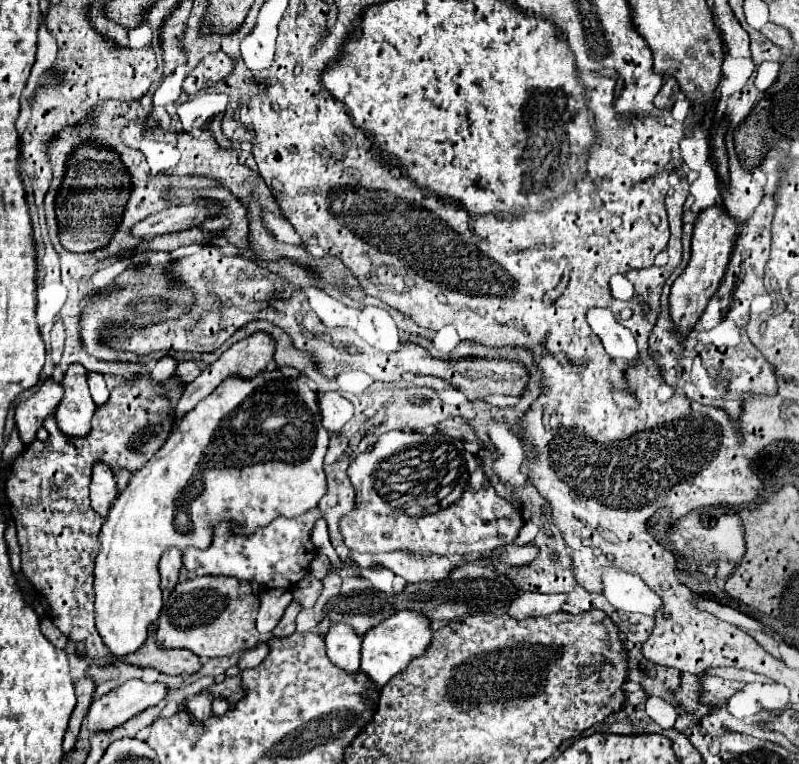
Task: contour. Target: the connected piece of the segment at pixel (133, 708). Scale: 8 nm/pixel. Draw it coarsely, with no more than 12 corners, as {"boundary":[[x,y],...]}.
{"boundary":[[125,680],[93,700],[91,732],[159,704],[167,686]]}

